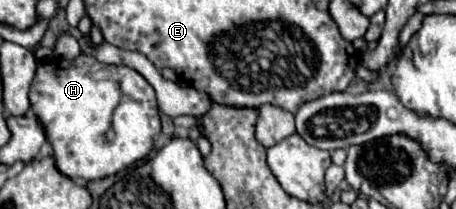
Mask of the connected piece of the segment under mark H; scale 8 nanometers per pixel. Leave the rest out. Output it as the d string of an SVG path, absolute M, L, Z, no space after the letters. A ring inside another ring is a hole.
M80 54L70 62L58 58L40 62L30 88L30 104L52 144L56 168L68 178L100 180L112 176L148 156L160 136L160 116L152 86L136 70L102 64L88 54Z

